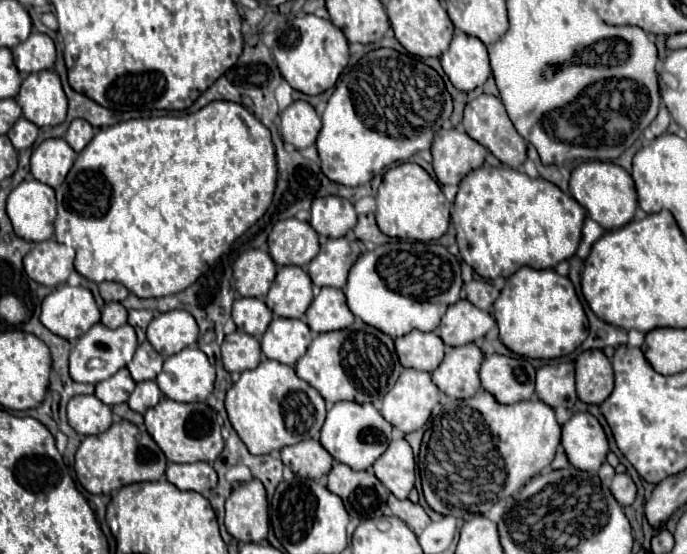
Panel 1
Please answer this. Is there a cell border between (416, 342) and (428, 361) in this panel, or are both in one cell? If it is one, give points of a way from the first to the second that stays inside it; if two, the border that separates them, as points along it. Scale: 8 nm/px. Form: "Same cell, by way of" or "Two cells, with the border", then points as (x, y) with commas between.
Same cell, by way of (422, 353)

